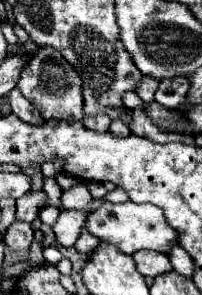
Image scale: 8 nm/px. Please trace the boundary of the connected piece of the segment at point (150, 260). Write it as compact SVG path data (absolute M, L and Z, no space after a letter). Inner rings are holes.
M140 250L138 252L140 254L140 258L138 258L138 270L144 274L144 276L158 276L158 274L162 274L162 272L168 272L168 270L172 270L172 264L170 264L170 260L168 260L168 256L166 254L162 254L162 252L154 252L154 250L150 250L150 252L146 252L146 250Z

